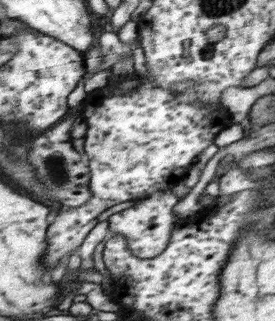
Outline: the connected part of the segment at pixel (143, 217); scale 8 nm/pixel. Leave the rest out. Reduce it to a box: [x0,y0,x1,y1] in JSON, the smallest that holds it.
[107,191,179,259]

